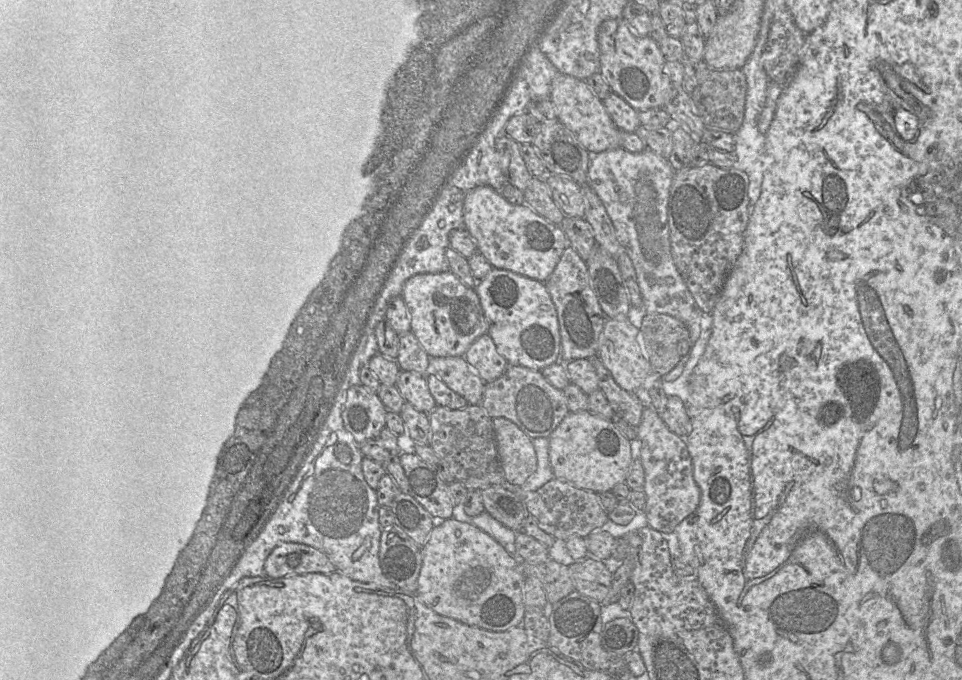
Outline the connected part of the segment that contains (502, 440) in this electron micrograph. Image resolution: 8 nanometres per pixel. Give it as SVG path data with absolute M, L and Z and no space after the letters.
M493 418L500 464L506 481L522 485L537 469L537 455L533 438L511 420Z

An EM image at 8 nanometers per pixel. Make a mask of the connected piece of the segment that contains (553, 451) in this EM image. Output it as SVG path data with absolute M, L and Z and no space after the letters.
M587 409L569 411L550 434L549 460L554 478L580 489L601 493L611 491L614 486L626 481L633 457L630 440L612 420Z

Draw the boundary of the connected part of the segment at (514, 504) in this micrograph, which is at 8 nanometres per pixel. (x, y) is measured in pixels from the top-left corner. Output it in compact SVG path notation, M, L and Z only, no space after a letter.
M502 485L481 490L485 511L514 532L523 531L527 515L524 501Z

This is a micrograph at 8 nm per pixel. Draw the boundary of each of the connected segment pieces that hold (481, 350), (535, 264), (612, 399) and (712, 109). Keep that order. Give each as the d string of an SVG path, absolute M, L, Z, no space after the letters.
M488 333L470 345L464 358L485 383L498 379L508 367L507 360L499 354Z
M479 186L468 193L463 208L464 229L475 241L478 252L492 268L509 270L546 282L564 250L570 246L560 225L554 225L526 204L512 205L490 186Z
M598 355L590 358L598 377L599 389L603 391L615 414L637 427L642 419L644 405L634 392L621 388Z
M740 69L711 70L702 83L690 94L696 112L707 127L736 133L744 119L747 81Z

